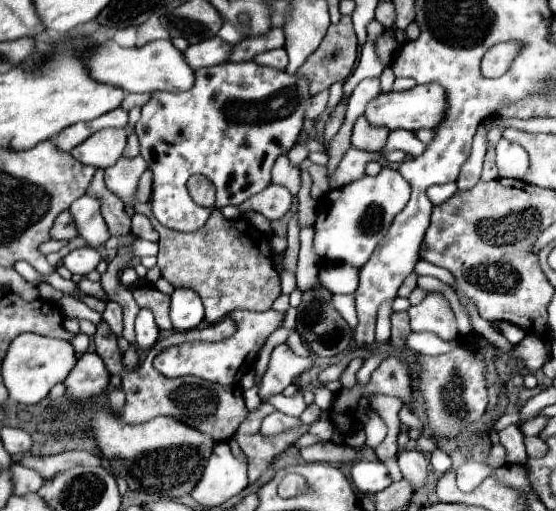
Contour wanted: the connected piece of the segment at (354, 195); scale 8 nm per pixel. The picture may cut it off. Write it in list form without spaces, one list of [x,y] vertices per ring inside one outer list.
[[[384,166],[378,176],[364,176],[338,190],[330,190],[320,198],[318,216],[314,222],[314,250],[322,260],[348,262],[350,266],[364,266],[376,244],[388,232],[394,216],[408,202],[408,184],[398,170]]]

